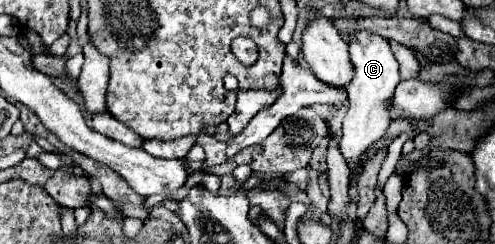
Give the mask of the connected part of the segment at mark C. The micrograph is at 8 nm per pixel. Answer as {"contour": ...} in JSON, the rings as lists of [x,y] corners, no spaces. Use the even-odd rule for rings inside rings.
{"contour":[[[357,30],[349,32],[349,56],[353,64],[353,78],[347,84],[349,94],[349,112],[343,120],[343,136],[341,136],[341,154],[345,156],[351,170],[361,170],[361,156],[365,150],[369,150],[389,128],[389,112],[385,108],[385,102],[389,96],[393,96],[393,88],[399,84],[399,64],[393,56],[389,40],[383,36],[377,36],[375,32]]]}

